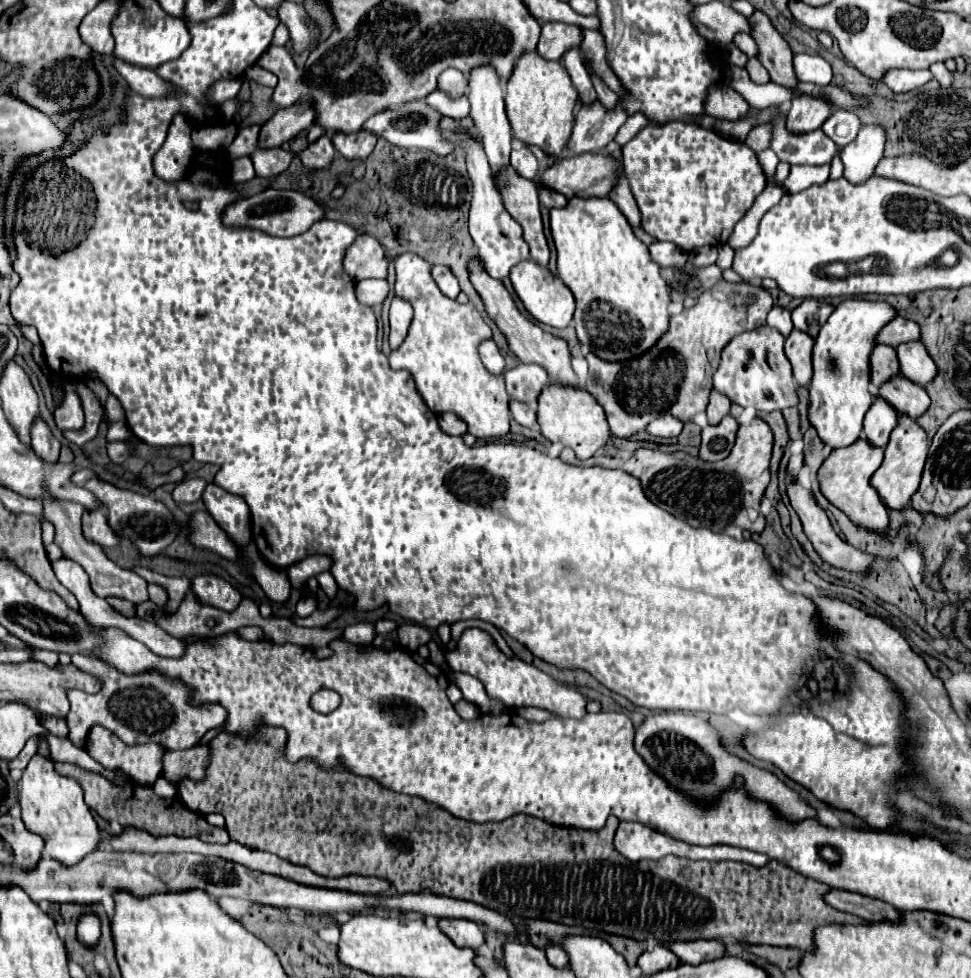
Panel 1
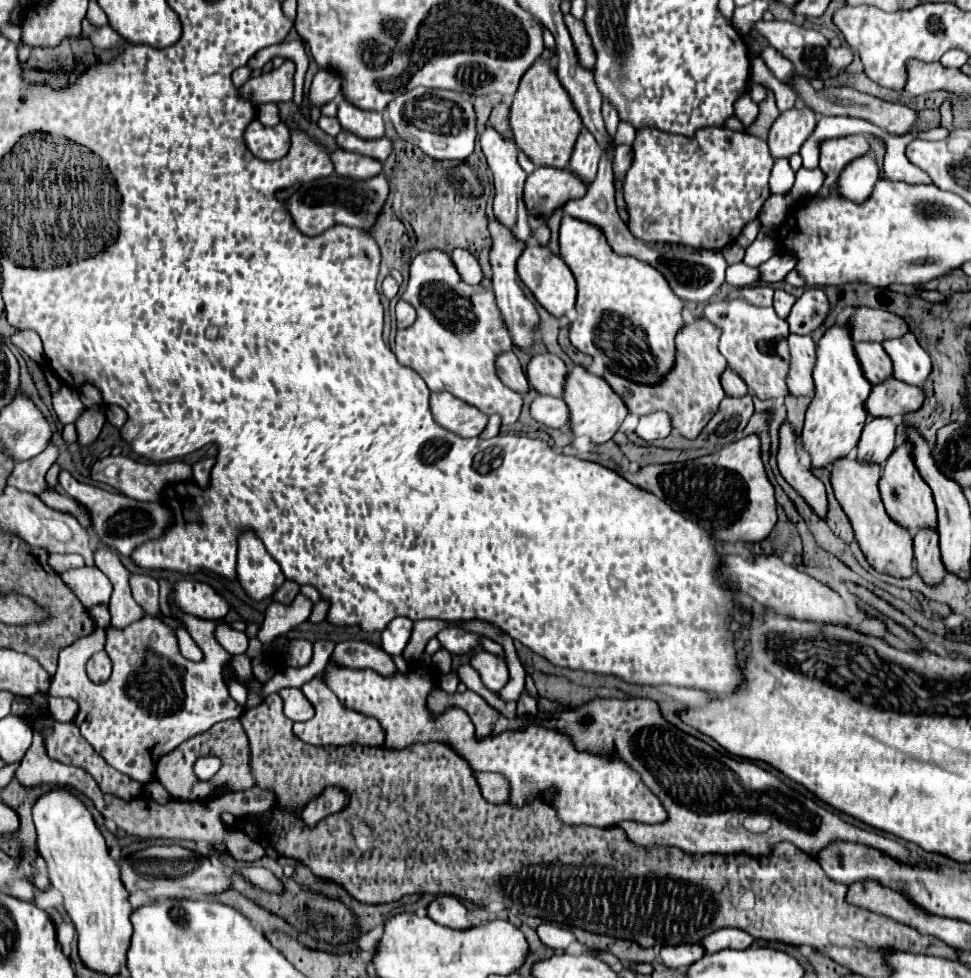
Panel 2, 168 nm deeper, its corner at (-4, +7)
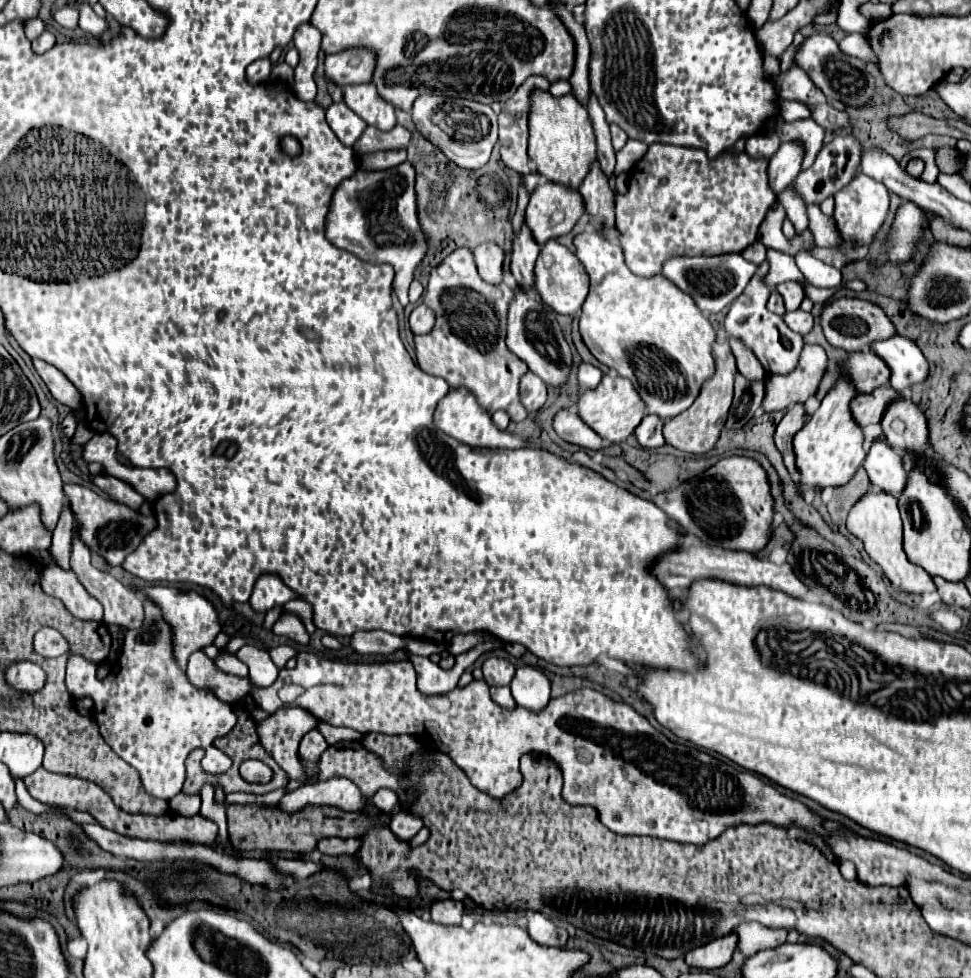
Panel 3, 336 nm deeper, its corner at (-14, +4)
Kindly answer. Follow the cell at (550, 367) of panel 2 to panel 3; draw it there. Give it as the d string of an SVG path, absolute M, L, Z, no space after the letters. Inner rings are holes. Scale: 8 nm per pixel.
M582 363L578 367L578 381L582 389L594 389L602 379L602 371L590 363Z

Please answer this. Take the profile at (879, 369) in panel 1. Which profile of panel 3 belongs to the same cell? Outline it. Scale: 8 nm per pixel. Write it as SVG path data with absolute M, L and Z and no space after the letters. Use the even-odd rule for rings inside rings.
M872 351L850 353L850 357L842 363L840 375L848 377L858 393L870 393L876 387L888 385L890 379L886 363L882 363L882 359L878 359Z

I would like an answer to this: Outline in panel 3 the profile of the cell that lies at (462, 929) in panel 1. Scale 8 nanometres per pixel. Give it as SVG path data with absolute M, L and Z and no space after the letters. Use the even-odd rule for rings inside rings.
M436 899L430 905L432 921L442 925L460 925L464 915L464 903L454 899Z

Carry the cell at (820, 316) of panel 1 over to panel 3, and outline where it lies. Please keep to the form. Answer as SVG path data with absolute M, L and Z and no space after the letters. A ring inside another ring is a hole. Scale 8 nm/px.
M796 309L796 311L790 311L790 313L784 315L784 323L792 331L796 331L800 335L806 335L812 329L812 325L814 325L814 317L812 317L812 313L806 313L806 311Z

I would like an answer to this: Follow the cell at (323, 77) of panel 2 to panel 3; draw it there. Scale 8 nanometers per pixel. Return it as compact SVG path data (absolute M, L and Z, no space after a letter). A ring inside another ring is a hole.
M352 47L340 53L326 55L326 77L336 85L358 85L372 81L376 55L368 47Z

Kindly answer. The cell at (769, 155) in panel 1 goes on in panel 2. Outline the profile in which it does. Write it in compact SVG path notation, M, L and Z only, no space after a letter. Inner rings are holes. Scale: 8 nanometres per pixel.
M776 158L772 176L770 176L770 188L774 194L786 194L794 184L794 172L786 158Z

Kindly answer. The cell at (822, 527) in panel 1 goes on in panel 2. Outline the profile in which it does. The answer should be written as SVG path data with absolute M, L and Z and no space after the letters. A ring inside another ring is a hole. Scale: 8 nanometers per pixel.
M788 422L780 428L778 470L784 476L784 480L804 498L804 502L812 508L812 512L824 520L828 514L828 500L826 500L824 484L798 462L796 434Z

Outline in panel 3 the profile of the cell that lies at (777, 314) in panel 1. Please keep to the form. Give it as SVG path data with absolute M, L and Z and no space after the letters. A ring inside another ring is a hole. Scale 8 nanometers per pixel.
M792 281L780 283L780 285L776 285L776 289L784 299L786 311L796 311L800 307L800 303L804 299L804 291L802 291L802 287L798 283L792 283Z

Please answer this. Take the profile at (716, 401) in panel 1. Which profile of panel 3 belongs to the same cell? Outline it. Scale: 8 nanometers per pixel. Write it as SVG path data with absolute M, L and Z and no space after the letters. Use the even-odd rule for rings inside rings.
M730 337L730 349L732 349L732 355L736 357L738 371L742 375L746 375L746 379L758 379L758 381L762 381L766 377L766 371L764 371L762 363L752 353L752 349L742 343L742 339Z

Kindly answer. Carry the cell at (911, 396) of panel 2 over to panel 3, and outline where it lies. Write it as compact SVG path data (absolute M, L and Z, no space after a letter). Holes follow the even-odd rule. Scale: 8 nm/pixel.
M878 387L878 391L872 393L858 393L850 401L850 413L860 427L880 423L886 403L894 397L900 397L900 393L896 393L892 387Z

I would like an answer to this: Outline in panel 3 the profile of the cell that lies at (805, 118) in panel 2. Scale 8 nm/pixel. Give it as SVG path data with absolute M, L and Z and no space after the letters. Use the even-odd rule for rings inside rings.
M782 143L782 147L774 153L774 159L768 161L768 179L770 179L770 189L774 193L782 193L788 189L802 165L802 145L800 143Z

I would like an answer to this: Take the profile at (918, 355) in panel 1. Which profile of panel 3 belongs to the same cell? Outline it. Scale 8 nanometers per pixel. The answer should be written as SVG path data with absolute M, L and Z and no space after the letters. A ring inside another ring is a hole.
M894 335L892 339L874 341L870 349L888 365L890 369L888 383L898 393L910 395L910 387L926 379L928 363L922 351L918 351L918 345L910 343L910 339Z

